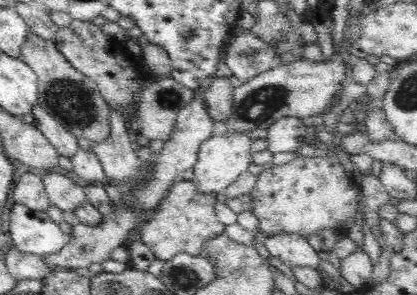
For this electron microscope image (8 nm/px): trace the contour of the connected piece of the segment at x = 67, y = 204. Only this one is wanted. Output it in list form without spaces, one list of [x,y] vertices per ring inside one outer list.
[[[50,171],[43,172],[41,176],[51,205],[59,207],[61,211],[74,211],[87,203],[83,186],[76,184],[73,176]]]

